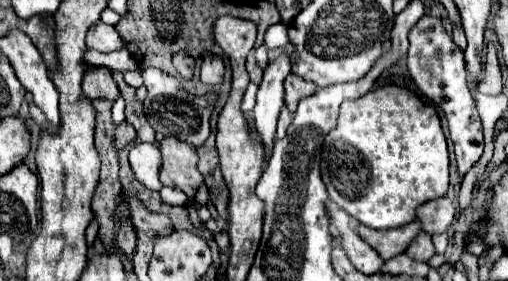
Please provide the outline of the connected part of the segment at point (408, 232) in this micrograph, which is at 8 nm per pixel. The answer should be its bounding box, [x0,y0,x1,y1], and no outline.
[358,221,420,261]

